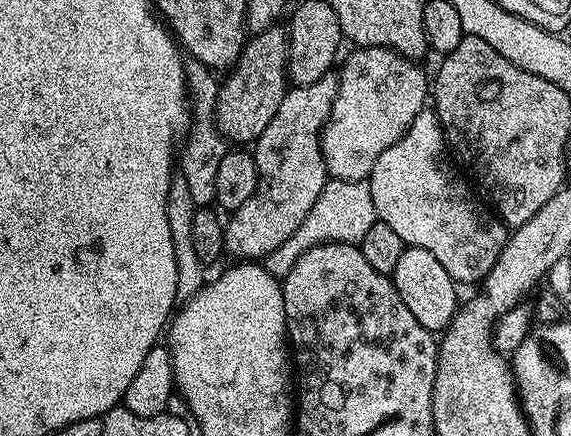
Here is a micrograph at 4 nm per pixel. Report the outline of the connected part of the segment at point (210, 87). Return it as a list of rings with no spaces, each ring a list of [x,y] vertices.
[[[190,59],[185,66],[187,76],[187,87],[192,109],[192,126],[189,135],[182,147],[179,160],[179,172],[188,183],[189,194],[192,195],[196,207],[208,207],[215,201],[217,169],[224,158],[224,154],[229,150],[227,141],[220,134],[216,126],[216,102],[219,97],[218,79],[212,69]]]

